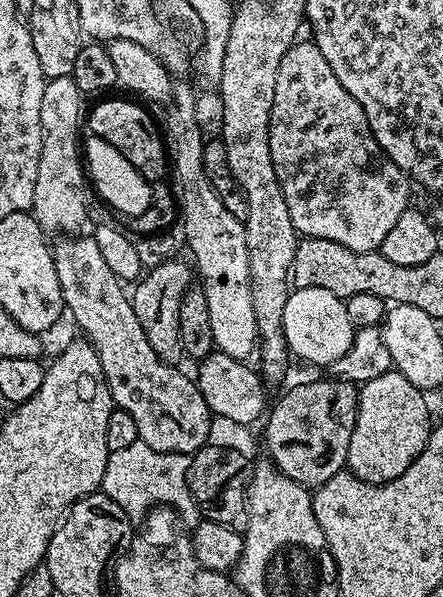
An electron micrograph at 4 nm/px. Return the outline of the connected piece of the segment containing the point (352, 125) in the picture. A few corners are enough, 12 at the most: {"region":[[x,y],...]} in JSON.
{"region":[[312,42],[279,62],[271,162],[302,237],[376,252],[410,177]]}

